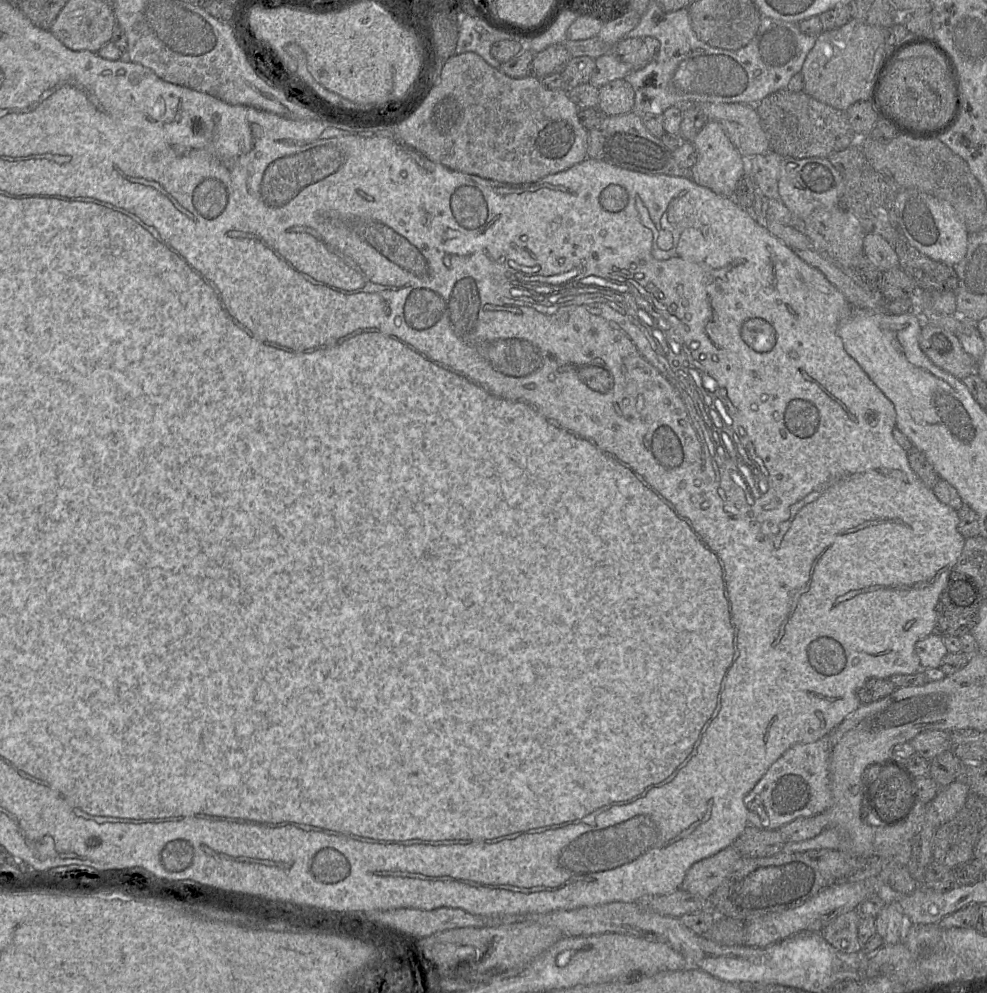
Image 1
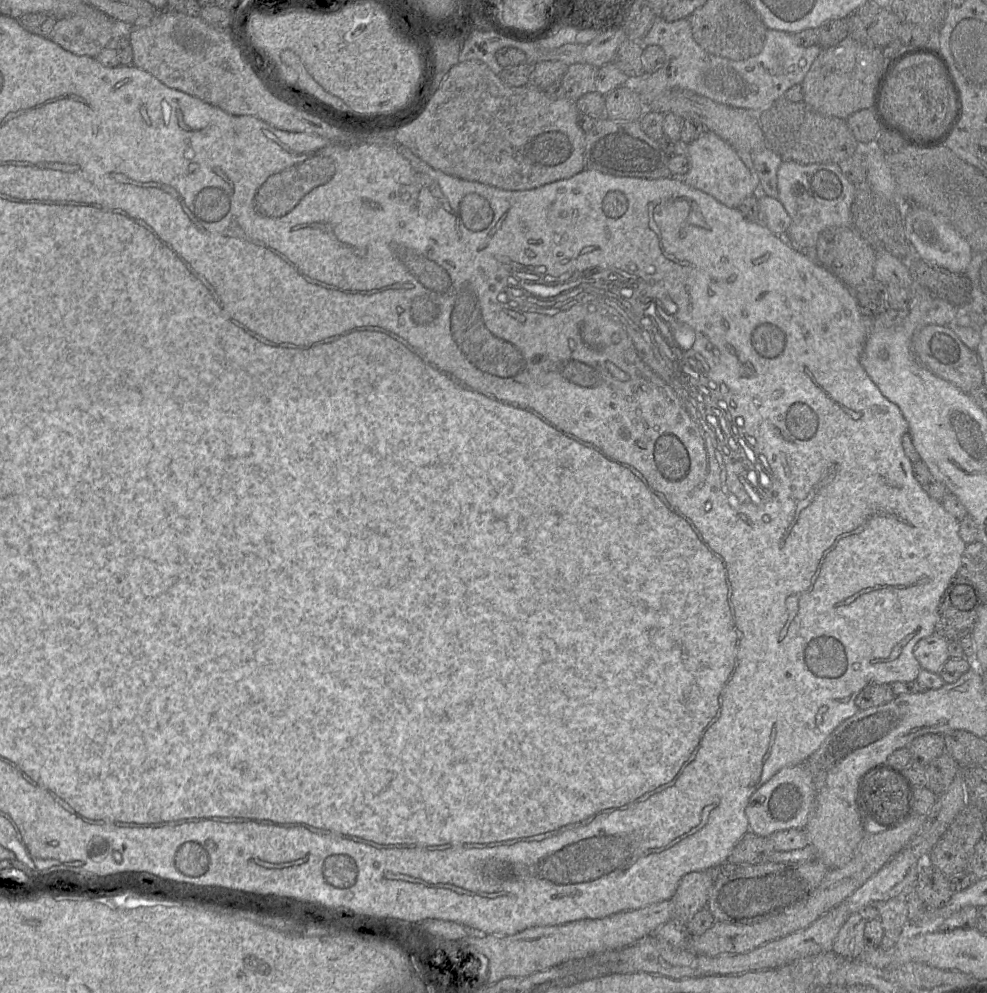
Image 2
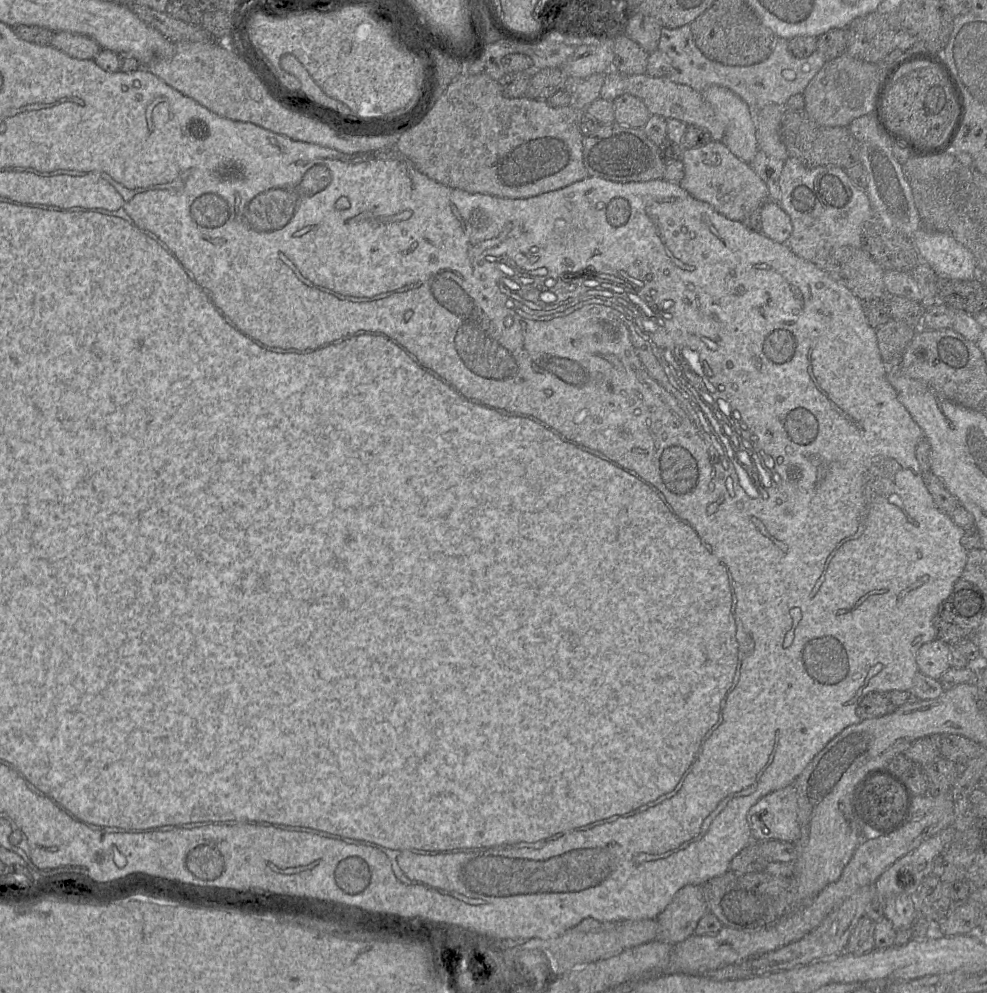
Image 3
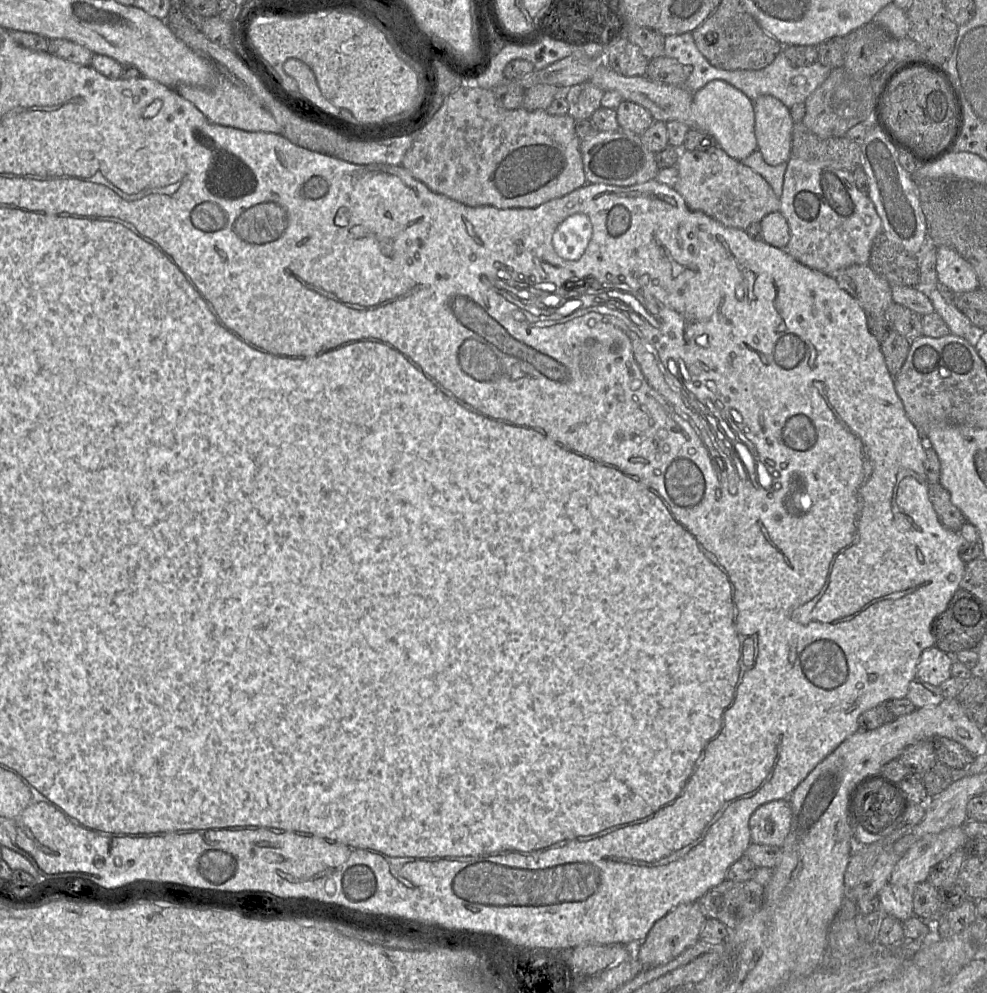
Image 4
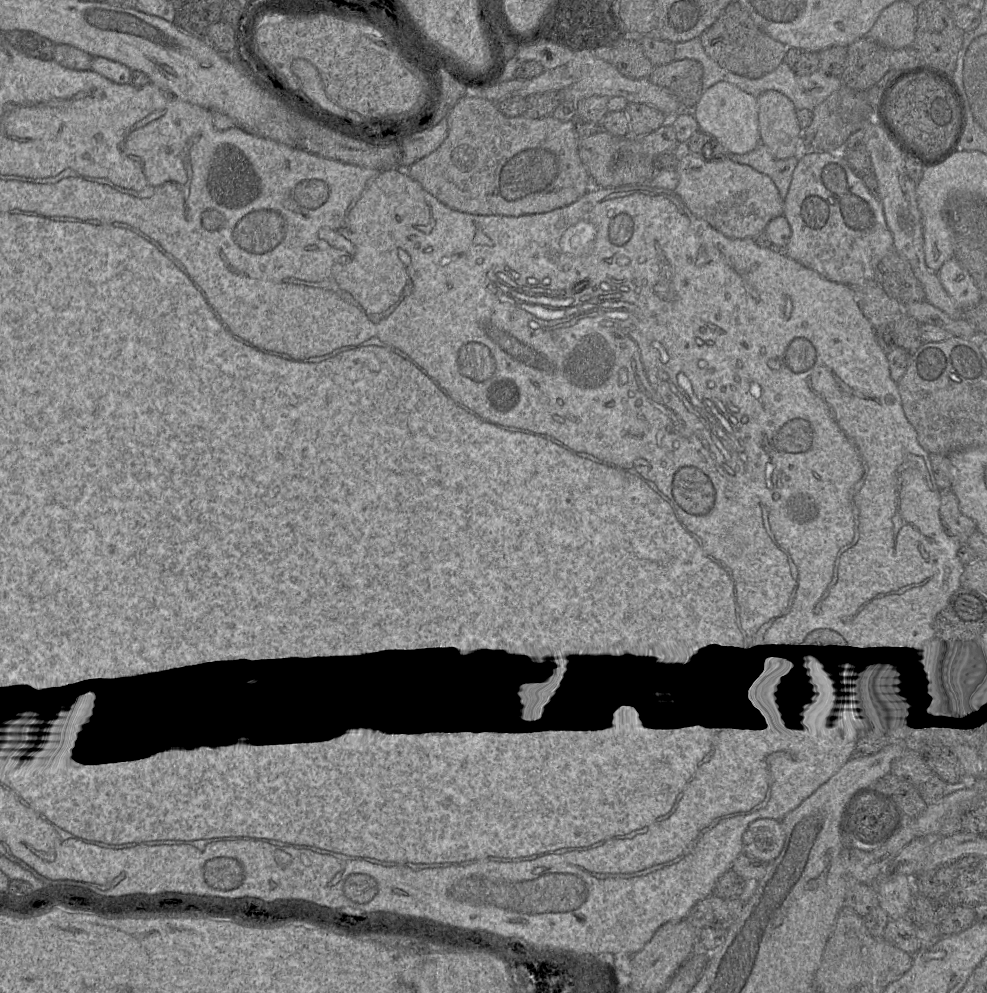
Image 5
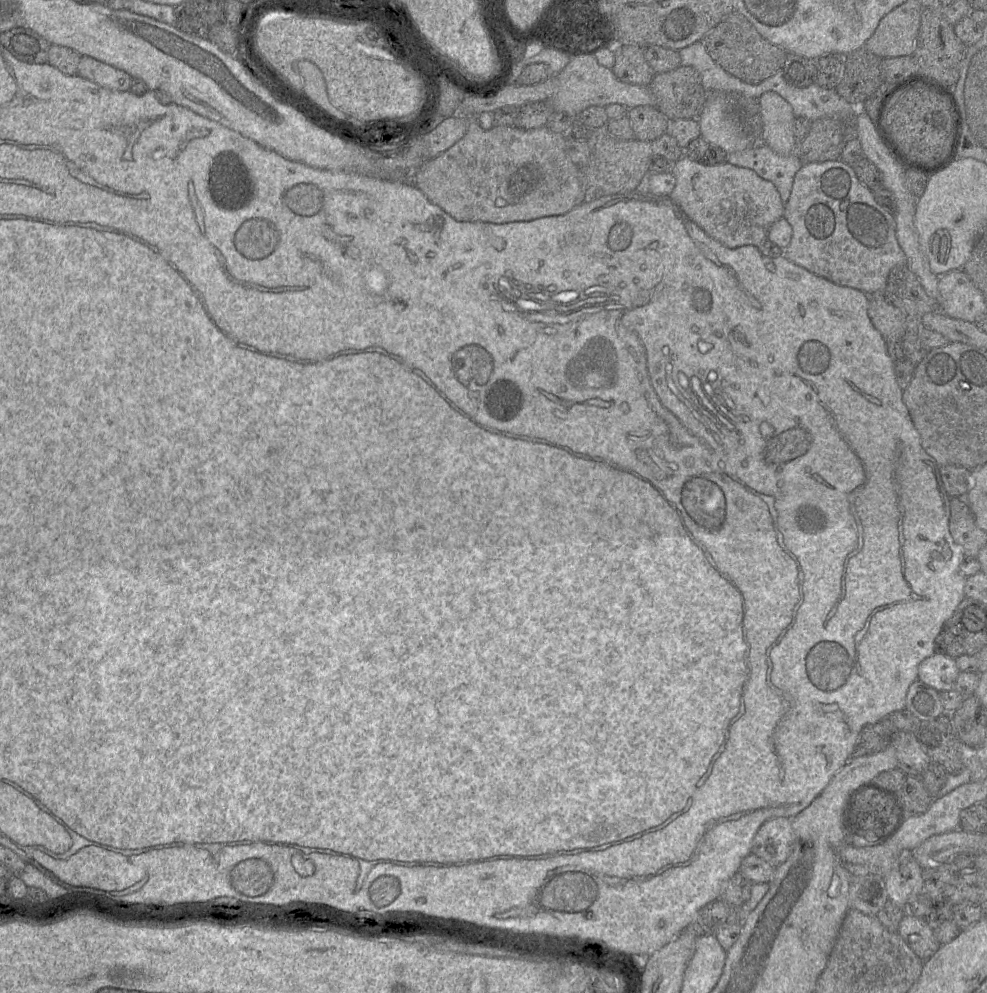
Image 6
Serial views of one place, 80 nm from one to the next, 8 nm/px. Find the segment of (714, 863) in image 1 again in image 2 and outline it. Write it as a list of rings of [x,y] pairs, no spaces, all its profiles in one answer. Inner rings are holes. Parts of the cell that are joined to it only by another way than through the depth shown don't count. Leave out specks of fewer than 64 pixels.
[[[716,869],[690,872],[682,877],[671,899],[676,922],[685,926],[699,910],[707,907],[710,890],[716,880]]]

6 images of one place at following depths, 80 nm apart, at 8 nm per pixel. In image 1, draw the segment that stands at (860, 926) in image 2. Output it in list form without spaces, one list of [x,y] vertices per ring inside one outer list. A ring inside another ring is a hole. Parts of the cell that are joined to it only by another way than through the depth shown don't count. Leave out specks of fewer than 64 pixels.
[[[857,911],[840,914],[826,924],[820,931],[827,942],[843,953],[856,953],[862,951],[858,939],[858,924],[860,915]]]

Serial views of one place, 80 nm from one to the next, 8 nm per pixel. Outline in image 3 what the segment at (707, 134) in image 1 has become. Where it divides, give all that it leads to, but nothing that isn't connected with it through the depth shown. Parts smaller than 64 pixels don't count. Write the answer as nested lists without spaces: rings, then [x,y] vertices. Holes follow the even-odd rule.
[[[712,140],[700,147],[684,149],[681,160],[684,177],[679,185],[692,197],[709,204],[730,220],[742,222],[769,200],[769,190],[764,181],[722,141]]]

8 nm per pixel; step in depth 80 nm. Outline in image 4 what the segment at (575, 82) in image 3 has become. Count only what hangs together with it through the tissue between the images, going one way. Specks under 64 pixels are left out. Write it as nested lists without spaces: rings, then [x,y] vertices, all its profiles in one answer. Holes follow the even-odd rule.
[[[590,81],[569,87],[564,91],[569,103],[568,114],[576,121],[590,119],[592,114],[601,107],[604,92]]]

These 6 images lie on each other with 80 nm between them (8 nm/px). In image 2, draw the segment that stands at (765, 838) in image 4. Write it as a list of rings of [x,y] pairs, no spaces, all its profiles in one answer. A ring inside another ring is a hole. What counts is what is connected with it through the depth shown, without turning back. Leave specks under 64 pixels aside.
[[[806,763],[782,768],[750,796],[745,809],[749,832],[769,837],[782,830],[804,829],[814,808],[814,798],[814,785]]]

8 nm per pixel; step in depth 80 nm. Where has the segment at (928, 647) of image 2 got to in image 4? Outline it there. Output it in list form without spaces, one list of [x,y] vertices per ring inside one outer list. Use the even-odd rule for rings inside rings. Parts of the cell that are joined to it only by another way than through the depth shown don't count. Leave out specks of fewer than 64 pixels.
[[[937,646],[926,648],[920,656],[916,676],[928,684],[939,687],[951,677],[953,661],[953,656]]]

